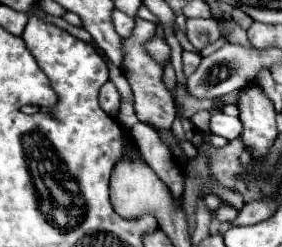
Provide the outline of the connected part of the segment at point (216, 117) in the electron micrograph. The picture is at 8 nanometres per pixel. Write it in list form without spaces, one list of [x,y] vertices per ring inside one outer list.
[[[214,113],[210,121],[210,129],[214,135],[222,135],[228,141],[242,135],[242,121],[238,117],[230,117],[226,113]]]

